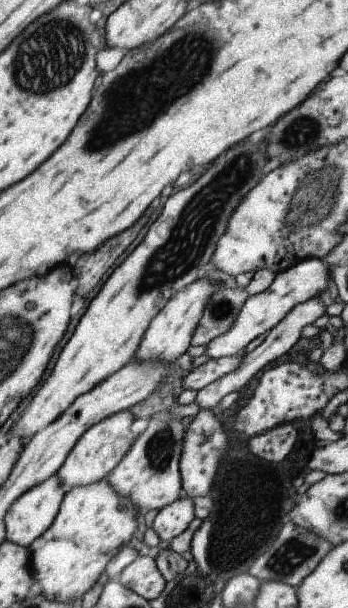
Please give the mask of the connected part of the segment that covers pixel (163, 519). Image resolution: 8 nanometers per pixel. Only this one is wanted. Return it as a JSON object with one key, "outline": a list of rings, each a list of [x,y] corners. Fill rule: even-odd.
{"outline":[[[183,494],[173,502],[160,508],[155,514],[152,529],[157,533],[159,540],[170,540],[181,534],[194,517],[194,506],[191,498]]]}

